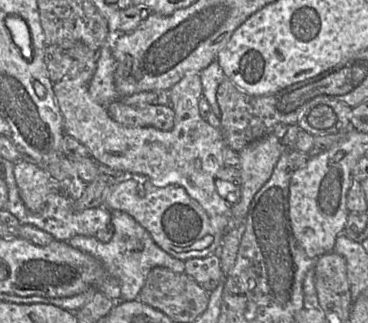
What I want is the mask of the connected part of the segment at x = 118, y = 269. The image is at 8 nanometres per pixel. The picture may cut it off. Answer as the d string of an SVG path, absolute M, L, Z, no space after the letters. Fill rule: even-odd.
M111 210L111 225L114 227L114 233L109 242L101 242L95 237L82 235L74 236L66 242L73 248L93 256L101 263L106 275L118 280L121 285L120 301L136 300L149 272L157 266L168 268L176 273L185 273L185 261L162 250L149 232L129 214L119 210ZM135 241L143 243L141 251L135 250Z

